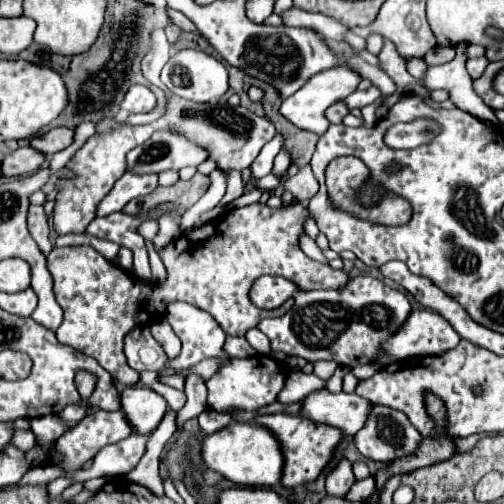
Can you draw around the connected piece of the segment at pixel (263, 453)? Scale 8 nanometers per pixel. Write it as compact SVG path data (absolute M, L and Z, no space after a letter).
M233 422L227 428L207 436L201 452L211 470L241 486L275 486L283 476L283 450L271 430L255 422Z

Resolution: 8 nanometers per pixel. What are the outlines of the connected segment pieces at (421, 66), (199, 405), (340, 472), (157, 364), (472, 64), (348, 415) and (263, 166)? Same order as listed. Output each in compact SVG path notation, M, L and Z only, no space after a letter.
M409 60L407 62L407 72L415 78L415 80L423 80L425 72L427 72L427 64L423 60Z
M196 374L188 375L185 380L184 392L187 401L184 407L177 412L176 422L178 428L181 428L187 420L197 417L207 409L208 392L205 380Z
M341 460L337 464L337 468L327 474L327 494L345 498L349 488L353 486L353 482L355 482L355 476L353 476L353 470L351 470L351 462Z
M147 326L141 328L133 328L127 336L127 362L133 370L141 372L141 370L161 370L167 354L163 352L161 344L151 336Z
M479 56L479 58L471 58L471 60L467 60L467 72L469 72L469 76L475 80L475 78L479 78L481 74L483 74L483 70L487 68L487 58L485 56Z
M325 388L309 394L303 404L303 416L313 422L341 428L347 436L357 434L369 416L371 402L357 394L331 394Z
M275 136L275 138L259 152L259 156L255 158L255 162L251 164L251 178L259 180L259 178L263 178L263 176L267 176L267 174L271 172L271 168L273 168L273 158L275 158L277 152L281 150L281 146L283 146L283 138L281 138L281 136Z

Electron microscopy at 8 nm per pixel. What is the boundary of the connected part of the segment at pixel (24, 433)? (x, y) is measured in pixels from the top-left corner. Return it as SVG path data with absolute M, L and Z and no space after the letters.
M15 430L15 436L13 436L13 444L19 448L19 450L31 450L33 446L37 446L37 436L33 434L33 430Z

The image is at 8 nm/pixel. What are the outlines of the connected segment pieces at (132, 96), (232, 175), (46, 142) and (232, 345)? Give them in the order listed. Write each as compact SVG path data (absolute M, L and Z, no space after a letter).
M135 86L131 92L127 92L121 110L129 114L139 114L139 112L151 112L157 106L155 94L147 86Z
M233 170L233 172L227 172L227 192L223 196L223 200L219 202L219 206L227 206L231 204L235 198L239 198L243 194L243 182L241 182L241 172Z
M57 126L57 128L51 128L49 132L41 134L41 136L35 136L31 140L31 146L37 148L39 152L47 154L47 156L53 156L55 152L65 150L67 146L71 146L73 138L75 138L75 128Z
M227 336L223 350L227 356L231 358L249 358L255 356L255 350L249 346L249 342L245 338L237 338L237 336Z

